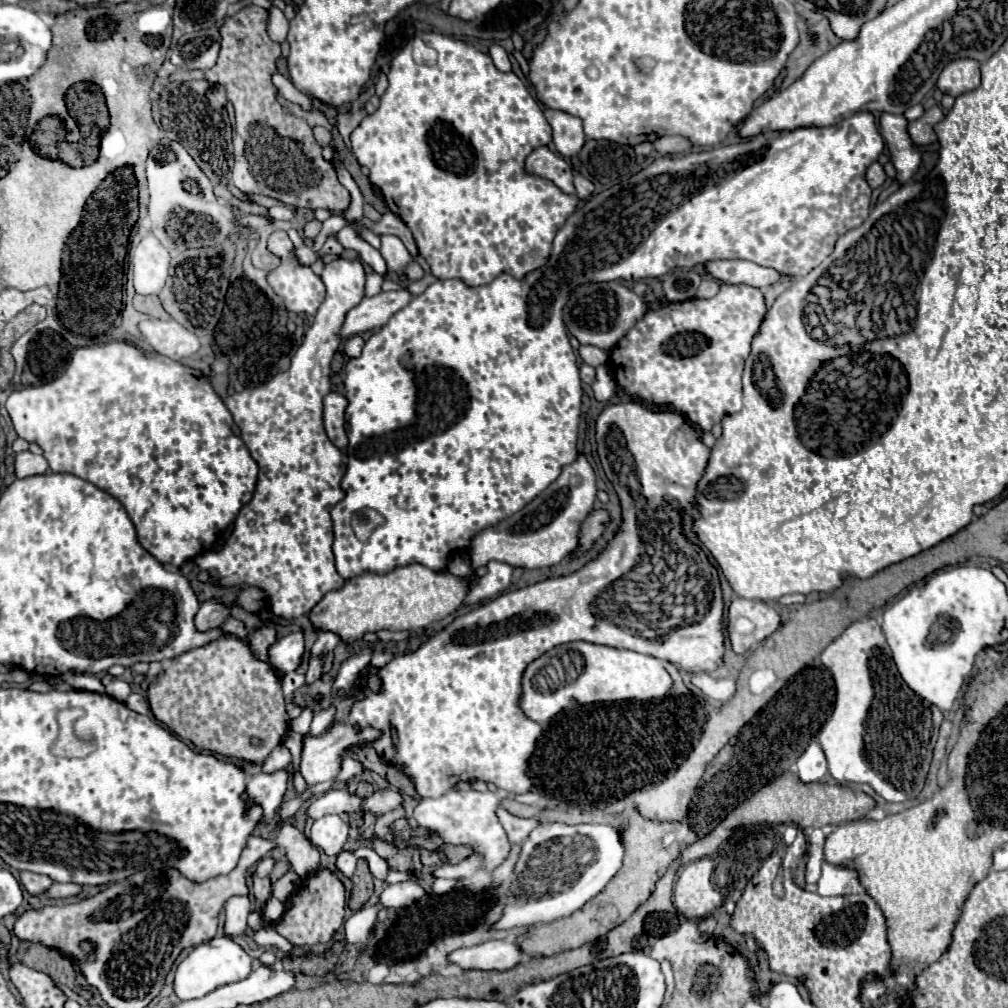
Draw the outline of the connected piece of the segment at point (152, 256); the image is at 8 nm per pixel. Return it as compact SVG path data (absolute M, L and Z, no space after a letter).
M148 235L130 253L130 263L132 263L136 293L158 295L168 279L168 269L170 269L168 249L154 235Z

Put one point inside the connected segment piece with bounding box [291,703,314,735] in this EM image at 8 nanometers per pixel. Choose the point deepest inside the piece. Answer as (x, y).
(301, 725)

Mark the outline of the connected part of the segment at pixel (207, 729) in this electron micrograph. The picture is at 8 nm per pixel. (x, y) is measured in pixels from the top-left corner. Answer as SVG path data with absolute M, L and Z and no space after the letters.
M236 637L220 639L168 661L166 669L148 687L148 703L154 717L164 727L178 737L192 741L196 749L224 757L248 759L254 763L262 763L290 731L290 717L286 715L284 695L276 675L266 663L260 663L252 651L248 651L246 643Z

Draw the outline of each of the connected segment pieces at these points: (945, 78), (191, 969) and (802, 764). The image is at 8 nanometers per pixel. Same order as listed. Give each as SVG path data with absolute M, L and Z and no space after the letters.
M974 59L950 61L942 69L936 85L944 95L952 95L952 97L974 91L980 85L980 63Z
M228 935L214 937L202 945L194 947L186 955L186 959L178 965L176 977L174 977L174 993L182 1001L204 997L222 985L246 979L250 973L252 973L252 957L232 937L228 937Z
M810 743L800 755L796 761L796 775L802 783L818 783L826 777L826 757L818 743Z

